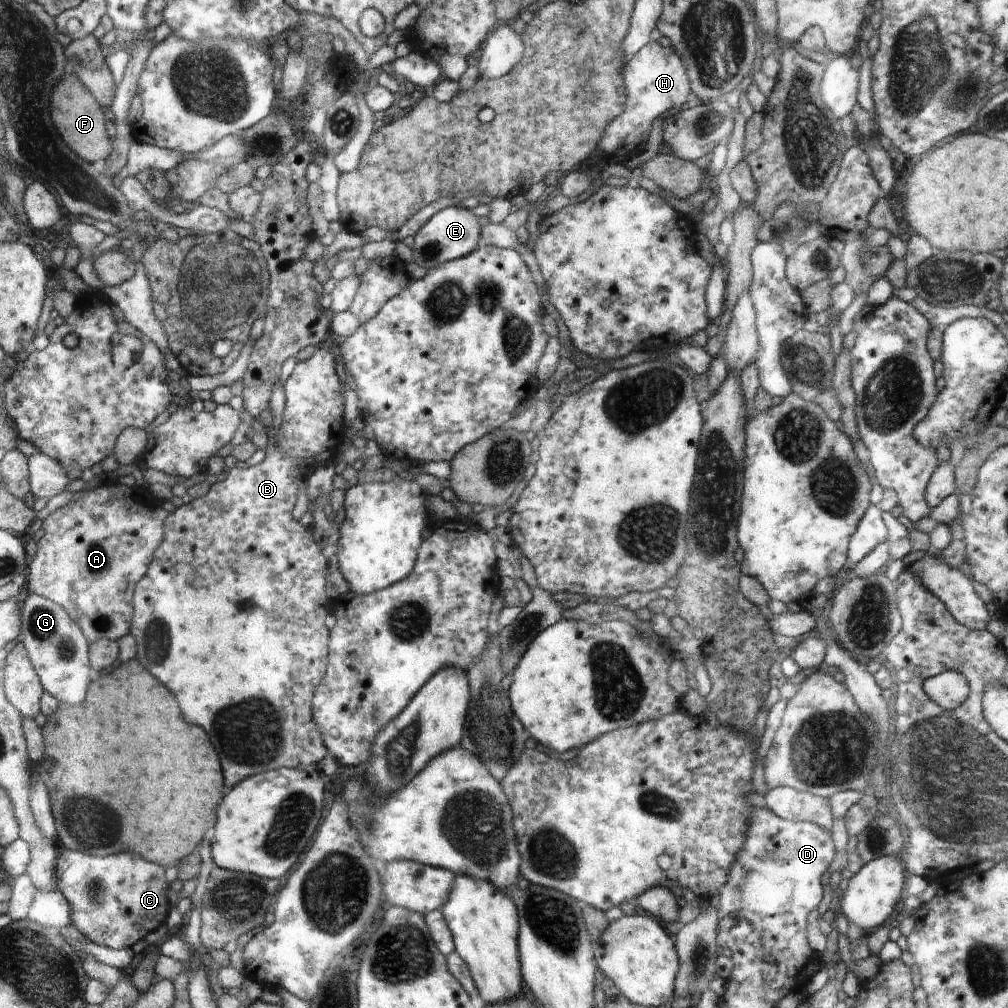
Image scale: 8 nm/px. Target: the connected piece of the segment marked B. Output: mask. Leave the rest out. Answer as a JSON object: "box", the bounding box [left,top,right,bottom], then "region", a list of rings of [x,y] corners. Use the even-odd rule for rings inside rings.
{"box":[131,347,351,786],"region":[[[323,347],[316,350],[308,360],[296,364],[290,378],[284,382],[285,406],[282,412],[280,434],[272,433],[270,442],[265,448],[266,458],[247,468],[235,467],[226,476],[223,476],[203,498],[194,499],[186,505],[177,508],[167,519],[166,536],[160,552],[156,552],[156,564],[152,564],[152,572],[148,572],[148,580],[139,585],[135,595],[135,620],[131,634],[136,636],[138,642],[137,659],[164,684],[168,684],[176,696],[180,696],[180,704],[184,714],[192,724],[200,724],[208,728],[216,750],[220,752],[220,760],[226,772],[226,784],[236,786],[244,778],[248,779],[258,772],[277,770],[287,767],[304,772],[321,772],[324,760],[328,760],[328,750],[320,738],[320,732],[312,720],[312,698],[316,686],[324,679],[328,665],[328,644],[331,643],[332,628],[328,628],[328,616],[332,616],[335,601],[326,596],[326,576],[328,576],[328,556],[324,556],[326,542],[316,540],[316,532],[308,518],[302,514],[306,503],[306,480],[314,472],[316,466],[327,464],[336,456],[336,448],[341,446],[343,439],[351,430],[348,422],[348,381],[340,376],[340,362],[337,352],[332,348]]]}

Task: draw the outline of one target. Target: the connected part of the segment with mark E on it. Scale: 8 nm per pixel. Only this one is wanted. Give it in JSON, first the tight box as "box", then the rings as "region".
{"box":[412,206,480,269],"region":[[[460,206],[444,208],[436,212],[415,235],[412,246],[414,263],[428,269],[471,255],[472,250],[476,248],[478,236],[480,236],[480,224],[470,210],[462,210]]]}

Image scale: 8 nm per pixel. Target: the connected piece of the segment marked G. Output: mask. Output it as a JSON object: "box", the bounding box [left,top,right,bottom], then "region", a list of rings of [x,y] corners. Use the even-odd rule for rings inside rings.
{"box":[22,594,92,704],"region":[[[37,594],[23,596],[23,636],[22,641],[28,648],[32,663],[43,680],[45,690],[60,702],[82,704],[88,696],[92,682],[91,641],[79,622],[68,613],[66,608]]]}

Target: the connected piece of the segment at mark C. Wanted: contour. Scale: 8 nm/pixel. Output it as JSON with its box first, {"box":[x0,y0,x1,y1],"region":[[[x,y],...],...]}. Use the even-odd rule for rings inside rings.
{"box":[56,848,175,949],"region":[[[67,848],[61,849],[56,868],[59,890],[71,903],[75,927],[96,944],[114,949],[132,948],[140,940],[145,940],[148,934],[156,932],[163,925],[168,925],[175,904],[171,896],[173,892],[171,883],[165,879],[167,869],[162,864],[144,860],[144,856],[134,852],[102,858]]]}

